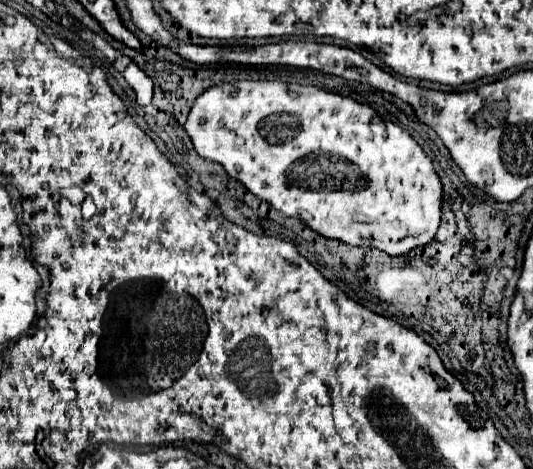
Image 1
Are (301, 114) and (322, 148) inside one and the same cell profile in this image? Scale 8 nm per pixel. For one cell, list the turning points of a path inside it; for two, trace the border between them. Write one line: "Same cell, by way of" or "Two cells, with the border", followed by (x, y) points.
Same cell, by way of (325, 143)

